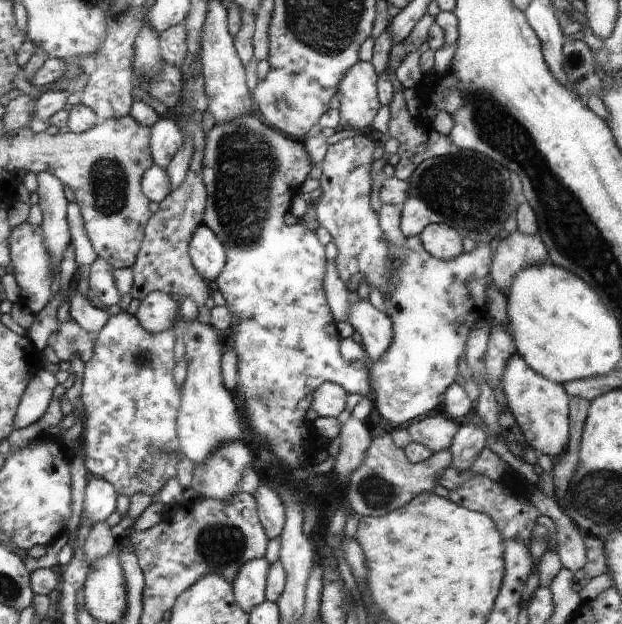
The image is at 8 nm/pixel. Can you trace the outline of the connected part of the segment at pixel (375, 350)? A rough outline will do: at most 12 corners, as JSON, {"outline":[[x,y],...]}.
{"outline":[[349,290],[347,322],[359,332],[367,359],[394,342],[394,323],[369,299]]}

